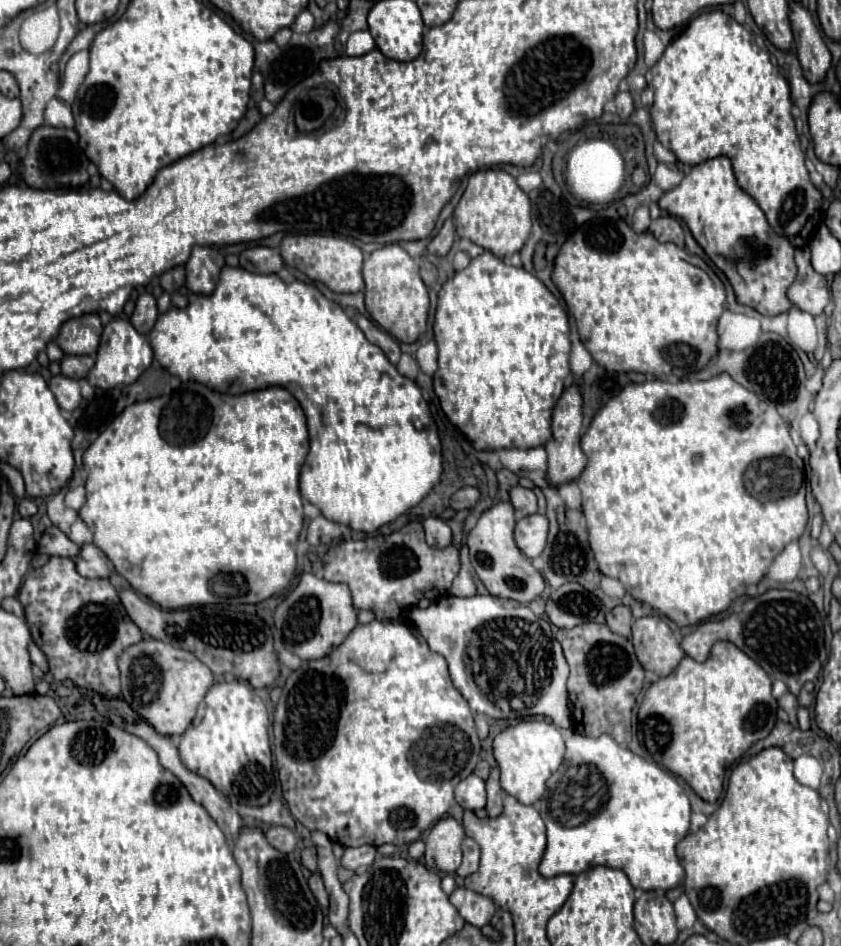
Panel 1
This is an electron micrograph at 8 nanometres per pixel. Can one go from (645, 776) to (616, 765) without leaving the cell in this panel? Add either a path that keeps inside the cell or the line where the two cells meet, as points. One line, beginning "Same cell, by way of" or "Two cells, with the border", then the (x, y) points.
Same cell, by way of (633, 775)

